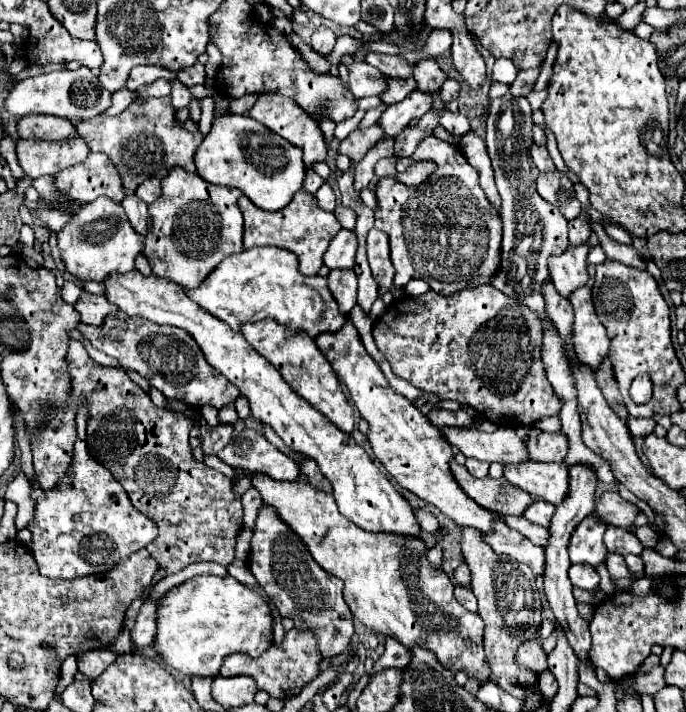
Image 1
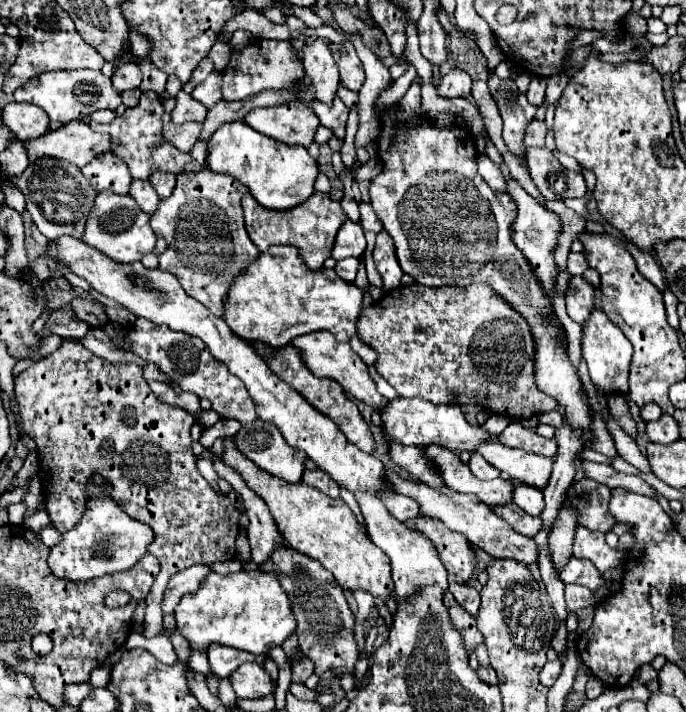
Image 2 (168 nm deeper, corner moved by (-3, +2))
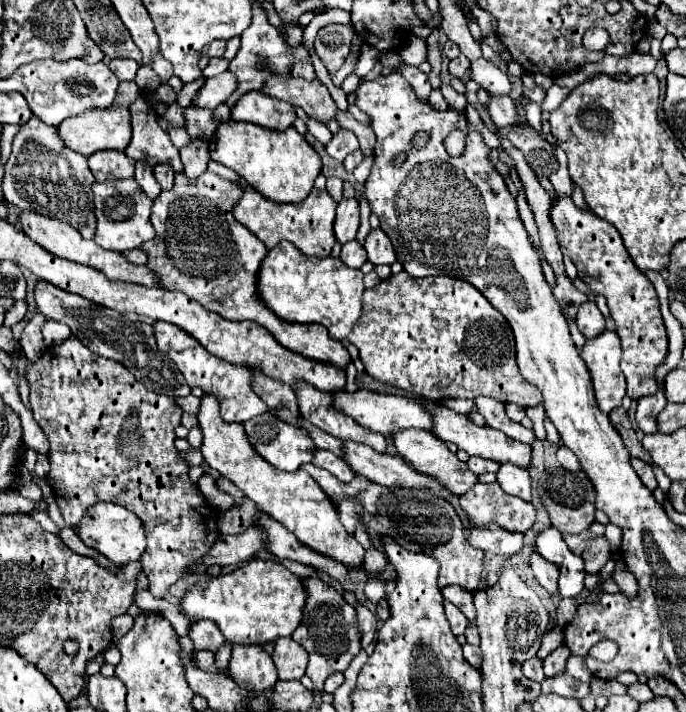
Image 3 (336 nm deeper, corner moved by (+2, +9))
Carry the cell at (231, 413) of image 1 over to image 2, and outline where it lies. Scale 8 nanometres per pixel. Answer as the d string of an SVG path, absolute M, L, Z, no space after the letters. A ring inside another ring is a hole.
M202 410L202 412L196 414L196 420L202 422L204 428L210 428L212 424L216 424L216 422L220 420L220 416L218 416L214 410Z

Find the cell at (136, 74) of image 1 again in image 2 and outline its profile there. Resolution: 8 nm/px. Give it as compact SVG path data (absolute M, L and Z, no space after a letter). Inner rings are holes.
M128 62L128 64L122 64L120 68L116 68L114 76L112 76L112 84L118 92L124 92L124 90L134 90L138 88L142 82L142 76L140 76L140 68L138 64L134 62Z

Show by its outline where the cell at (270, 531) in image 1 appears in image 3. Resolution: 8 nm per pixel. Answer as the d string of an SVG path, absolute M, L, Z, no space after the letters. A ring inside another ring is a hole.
M317 577L303 579L303 585L307 593L307 599L303 605L303 619L299 629L291 637L301 647L307 649L309 653L307 675L315 683L315 691L321 691L325 679L337 671L343 673L353 661L353 657L361 651L359 633L357 633L357 611L343 599L341 593L337 593L329 583Z

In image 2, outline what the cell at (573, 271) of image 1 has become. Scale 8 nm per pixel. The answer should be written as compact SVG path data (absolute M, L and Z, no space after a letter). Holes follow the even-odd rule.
M572 276L566 294L566 308L570 318L578 324L584 324L594 310L594 288L582 276Z

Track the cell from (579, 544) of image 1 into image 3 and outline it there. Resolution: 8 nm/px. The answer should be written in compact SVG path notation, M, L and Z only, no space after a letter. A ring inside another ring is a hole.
M583 531L579 535L565 533L563 539L575 555L583 557L587 573L599 573L601 567L609 561L609 543L605 537L597 537L591 531Z

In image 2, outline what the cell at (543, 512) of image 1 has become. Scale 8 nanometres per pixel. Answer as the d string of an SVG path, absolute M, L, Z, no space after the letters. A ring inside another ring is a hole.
M516 484L512 492L512 502L530 516L540 516L544 508L544 494L538 488L528 488L528 484Z

